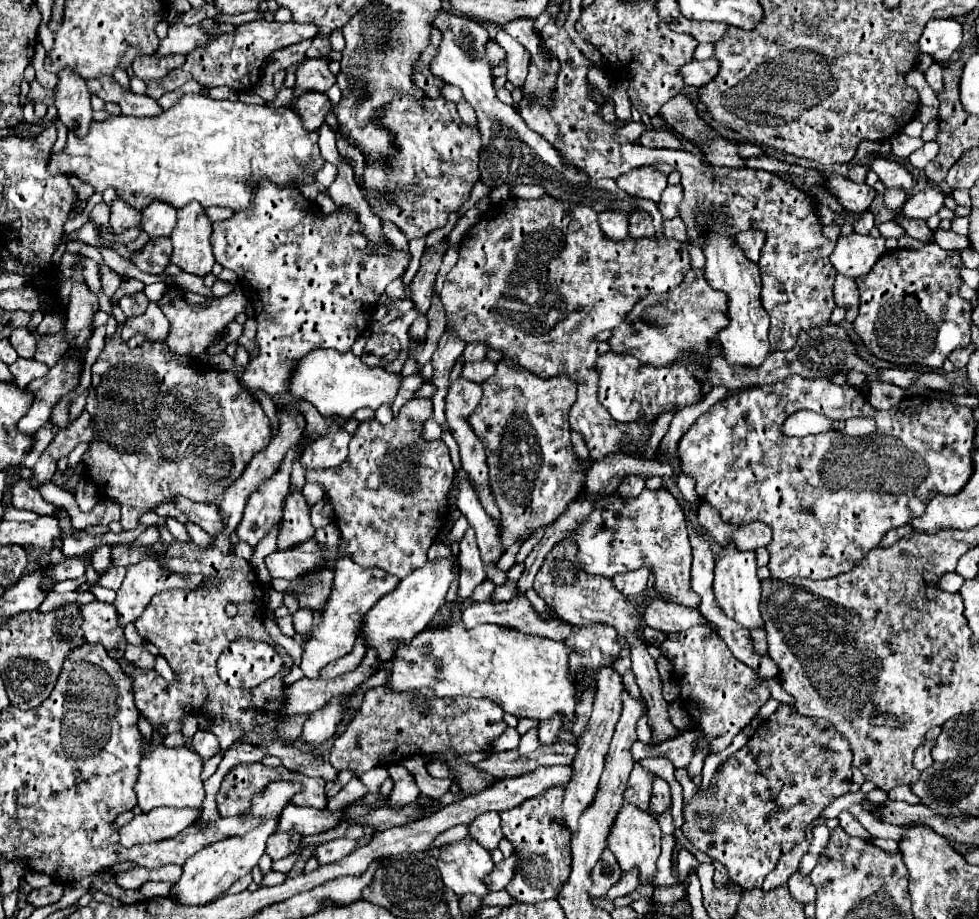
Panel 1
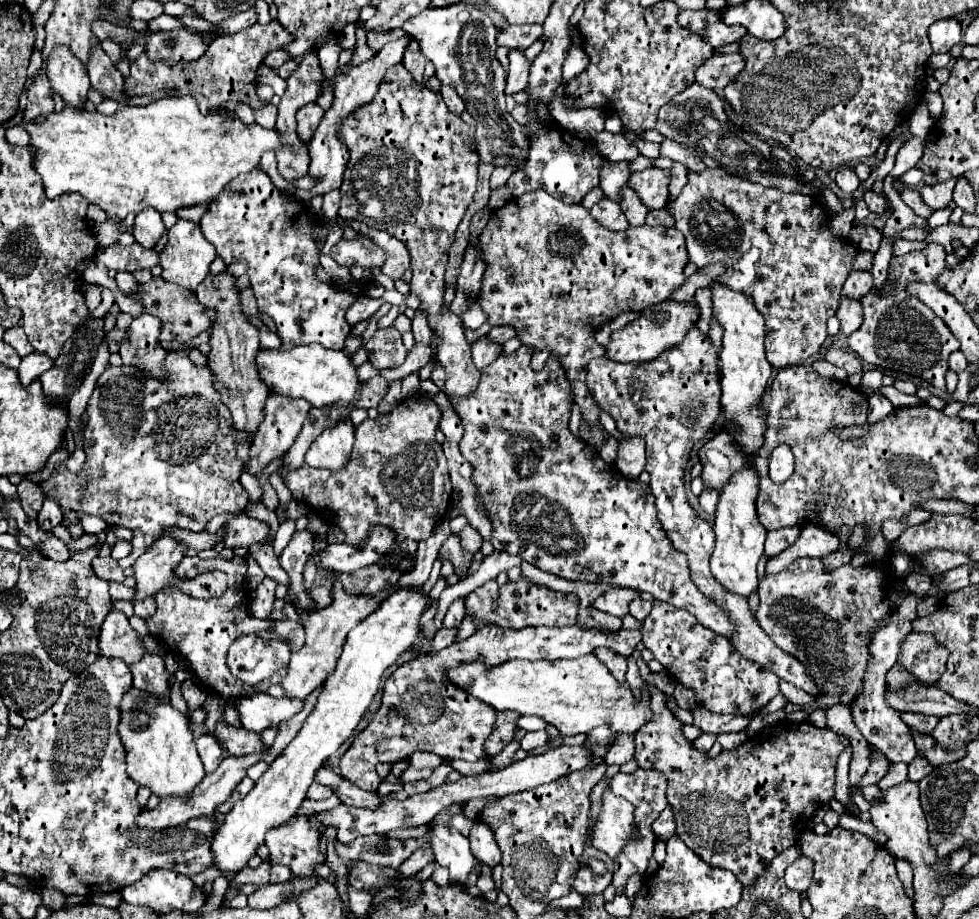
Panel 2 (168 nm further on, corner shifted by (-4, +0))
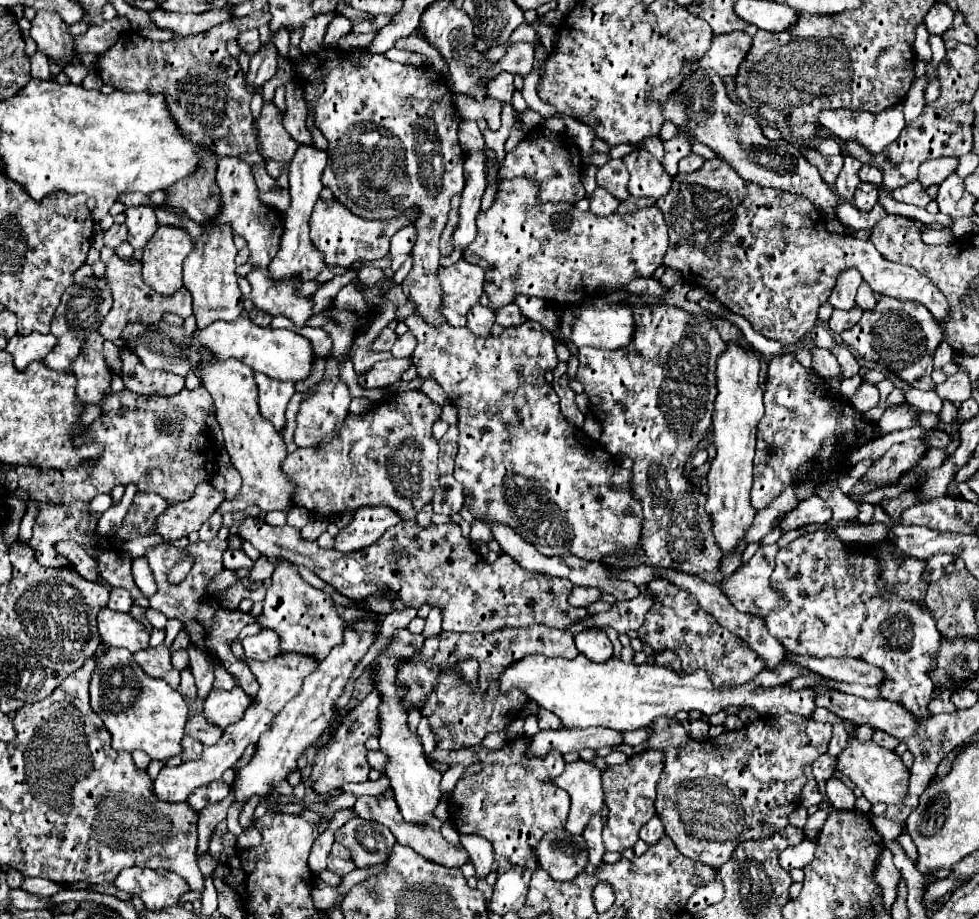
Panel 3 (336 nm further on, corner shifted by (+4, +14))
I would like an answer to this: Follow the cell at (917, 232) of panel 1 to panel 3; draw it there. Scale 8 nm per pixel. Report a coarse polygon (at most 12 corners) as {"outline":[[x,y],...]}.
{"outline":[[902,105],[876,115],[828,109],[818,123],[872,155],[906,125]]}

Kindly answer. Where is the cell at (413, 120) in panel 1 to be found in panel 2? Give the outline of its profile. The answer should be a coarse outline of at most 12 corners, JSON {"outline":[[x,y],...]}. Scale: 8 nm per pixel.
{"outline":[[406,67],[342,121],[342,219],[412,255],[446,393],[480,383],[444,305],[474,127]]}

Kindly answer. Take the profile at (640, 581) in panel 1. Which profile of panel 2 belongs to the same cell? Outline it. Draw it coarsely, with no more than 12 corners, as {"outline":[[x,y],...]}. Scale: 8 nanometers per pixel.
{"outline":[[614,587],[592,605],[598,611],[624,617],[628,603],[640,593]]}

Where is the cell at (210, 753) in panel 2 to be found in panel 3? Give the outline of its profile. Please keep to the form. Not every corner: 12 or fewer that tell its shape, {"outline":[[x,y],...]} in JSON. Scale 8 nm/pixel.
{"outline":[[186,735],[182,739],[182,753],[166,765],[180,765],[202,757],[204,745]]}

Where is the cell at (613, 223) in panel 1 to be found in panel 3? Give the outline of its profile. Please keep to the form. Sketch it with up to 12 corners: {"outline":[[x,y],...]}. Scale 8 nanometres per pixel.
{"outline":[[602,187],[590,195],[590,213],[612,215],[620,201]]}

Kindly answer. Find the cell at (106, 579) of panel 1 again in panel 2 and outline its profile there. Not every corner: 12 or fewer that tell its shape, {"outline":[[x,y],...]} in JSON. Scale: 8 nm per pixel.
{"outline":[[110,583],[112,601],[132,601],[134,587]]}

